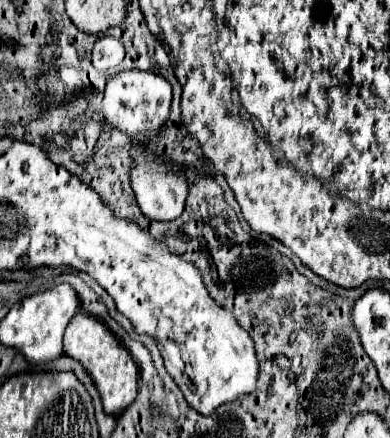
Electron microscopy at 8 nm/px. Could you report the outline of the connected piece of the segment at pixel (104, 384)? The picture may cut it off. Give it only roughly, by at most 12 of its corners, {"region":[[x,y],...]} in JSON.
{"region":[[75,313],[63,353],[93,377],[107,415],[137,395],[137,363],[97,317]]}

